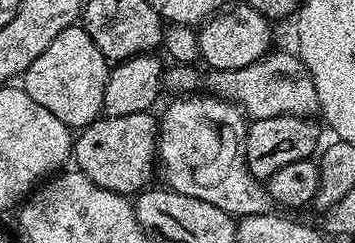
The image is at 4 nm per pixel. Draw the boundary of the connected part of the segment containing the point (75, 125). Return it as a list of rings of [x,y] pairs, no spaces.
[[[79,24],[66,27],[25,71],[22,89],[30,99],[56,116],[72,131],[79,131],[101,116],[110,62],[98,51],[94,39]]]

